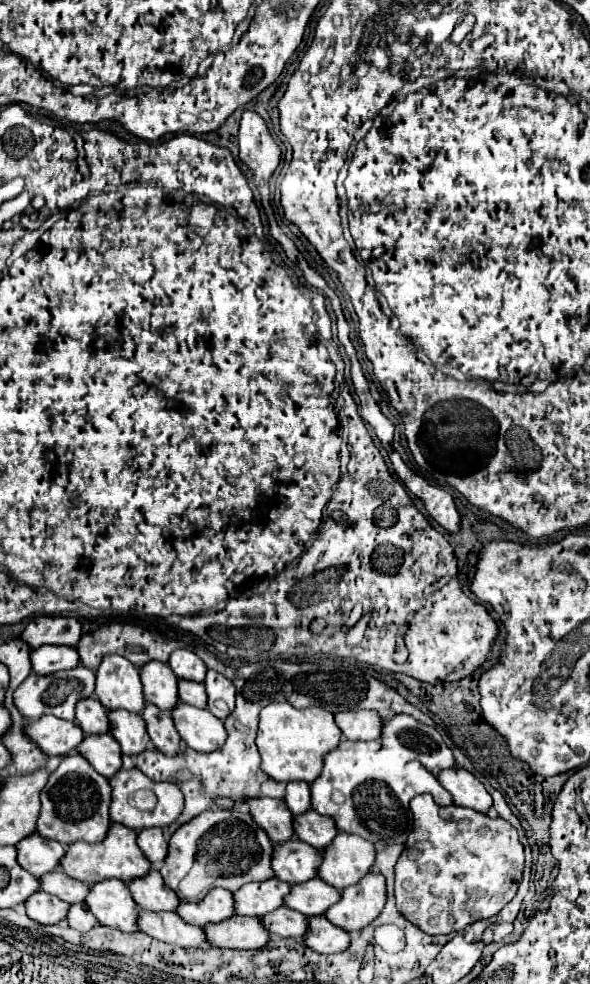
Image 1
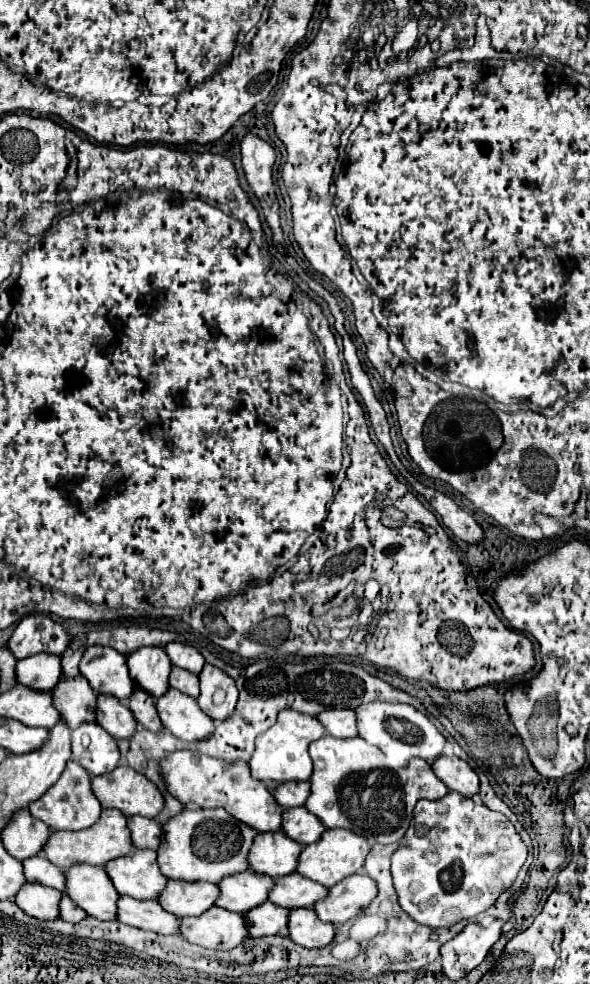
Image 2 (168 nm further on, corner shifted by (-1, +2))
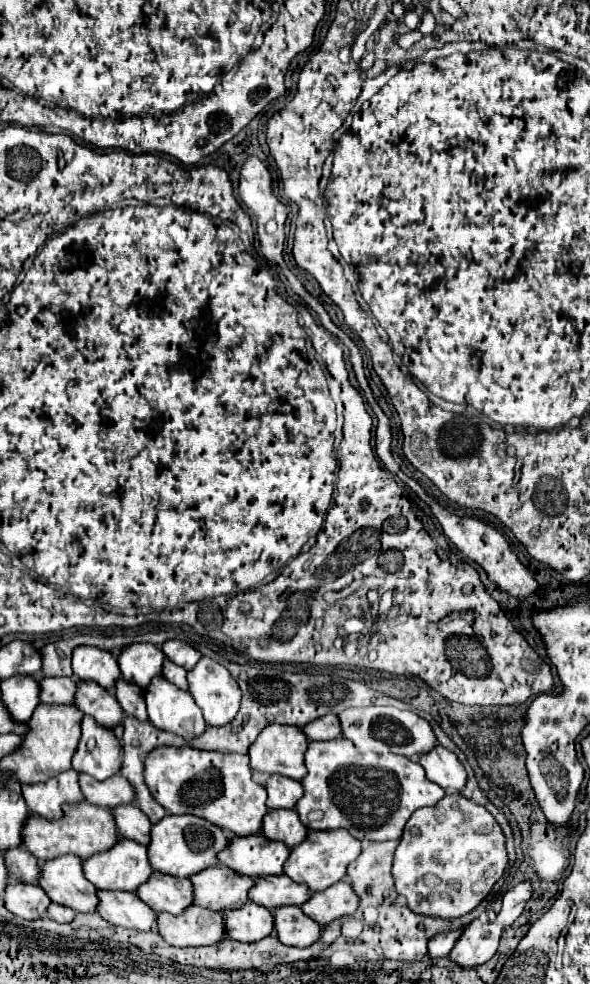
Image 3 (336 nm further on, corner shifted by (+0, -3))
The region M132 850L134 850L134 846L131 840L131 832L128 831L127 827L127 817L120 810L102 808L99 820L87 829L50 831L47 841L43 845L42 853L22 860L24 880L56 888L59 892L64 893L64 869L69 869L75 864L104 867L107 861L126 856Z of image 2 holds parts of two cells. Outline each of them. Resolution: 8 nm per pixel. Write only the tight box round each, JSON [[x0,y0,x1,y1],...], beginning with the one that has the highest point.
[[43,808,134,871],[22,853,64,893]]

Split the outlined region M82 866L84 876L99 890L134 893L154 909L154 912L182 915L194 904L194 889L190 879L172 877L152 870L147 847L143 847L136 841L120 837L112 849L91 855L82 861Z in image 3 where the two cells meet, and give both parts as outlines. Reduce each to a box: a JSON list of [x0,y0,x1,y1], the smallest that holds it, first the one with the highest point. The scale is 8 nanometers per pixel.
[[82,837,153,894],[135,870,194,915]]

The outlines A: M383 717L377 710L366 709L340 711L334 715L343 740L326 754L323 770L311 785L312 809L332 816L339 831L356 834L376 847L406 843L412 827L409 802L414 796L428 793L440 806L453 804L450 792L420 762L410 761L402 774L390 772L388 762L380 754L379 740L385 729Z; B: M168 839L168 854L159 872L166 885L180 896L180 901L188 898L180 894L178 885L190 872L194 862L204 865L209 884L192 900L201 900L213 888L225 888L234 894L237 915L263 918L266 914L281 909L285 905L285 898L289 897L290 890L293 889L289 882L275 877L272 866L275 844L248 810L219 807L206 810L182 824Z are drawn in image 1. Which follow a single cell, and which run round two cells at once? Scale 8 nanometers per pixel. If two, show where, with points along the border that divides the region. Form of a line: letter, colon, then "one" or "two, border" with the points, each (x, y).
A: two, border (343, 739), (376, 739), (378, 741)
B: two, border (275, 877), (270, 877), (263, 881), (246, 882), (233, 893)

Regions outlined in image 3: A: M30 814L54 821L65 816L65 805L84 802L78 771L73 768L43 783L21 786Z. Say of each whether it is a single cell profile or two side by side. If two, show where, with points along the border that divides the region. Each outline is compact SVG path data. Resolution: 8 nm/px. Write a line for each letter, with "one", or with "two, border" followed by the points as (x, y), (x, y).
A: one

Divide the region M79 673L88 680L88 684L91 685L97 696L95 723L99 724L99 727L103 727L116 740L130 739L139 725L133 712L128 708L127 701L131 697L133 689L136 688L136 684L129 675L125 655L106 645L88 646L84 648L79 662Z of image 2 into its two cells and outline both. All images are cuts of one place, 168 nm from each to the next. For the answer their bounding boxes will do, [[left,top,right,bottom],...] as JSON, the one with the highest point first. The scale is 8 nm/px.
[[79,645,136,702],[95,693,139,740]]

